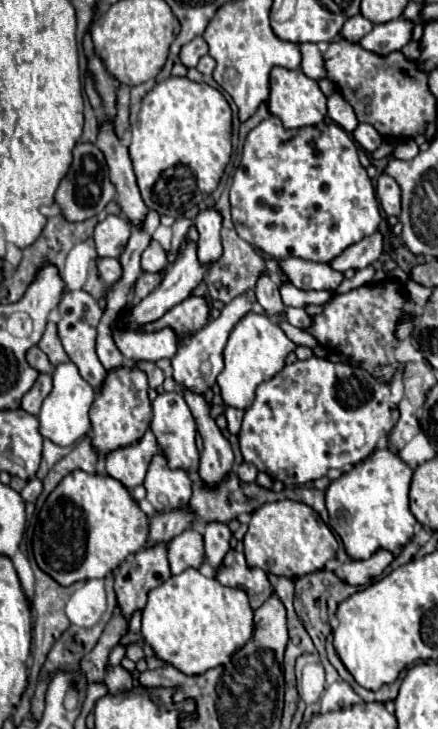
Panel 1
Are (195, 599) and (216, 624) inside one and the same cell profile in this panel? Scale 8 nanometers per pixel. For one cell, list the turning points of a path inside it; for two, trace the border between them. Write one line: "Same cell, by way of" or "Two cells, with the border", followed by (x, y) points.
Same cell, by way of (209, 616)

